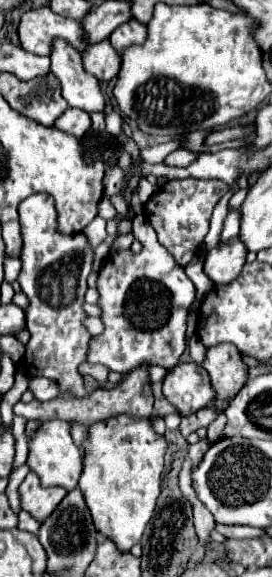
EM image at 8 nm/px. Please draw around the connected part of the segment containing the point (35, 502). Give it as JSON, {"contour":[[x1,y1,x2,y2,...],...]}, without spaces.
{"contour":[[32,473,26,475,18,491,20,491,22,509,28,511,40,523,52,515,52,511,58,507,58,503,66,495,62,487,48,487,48,489,40,487,40,481]]}

